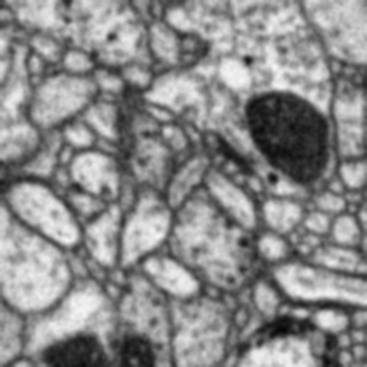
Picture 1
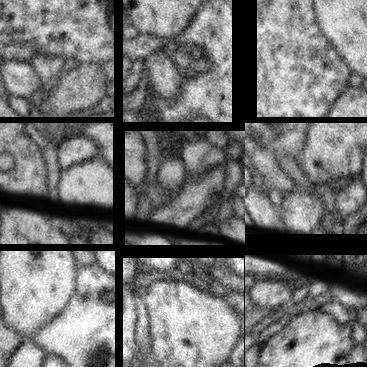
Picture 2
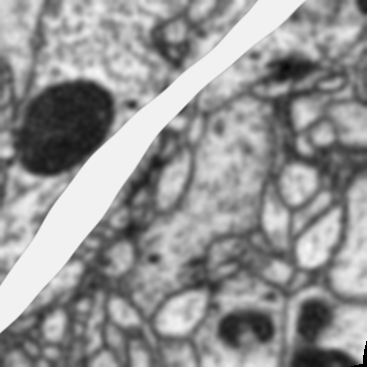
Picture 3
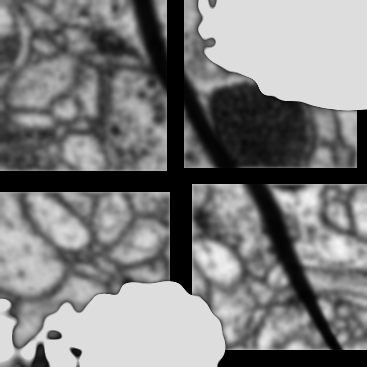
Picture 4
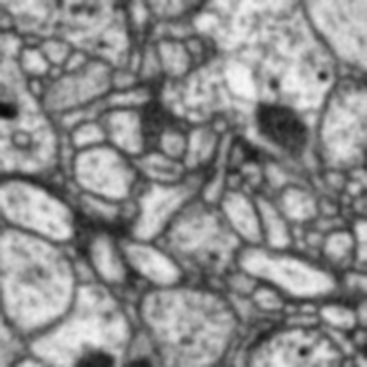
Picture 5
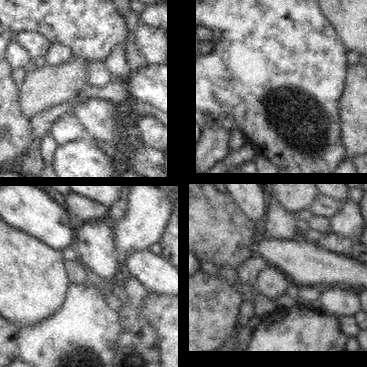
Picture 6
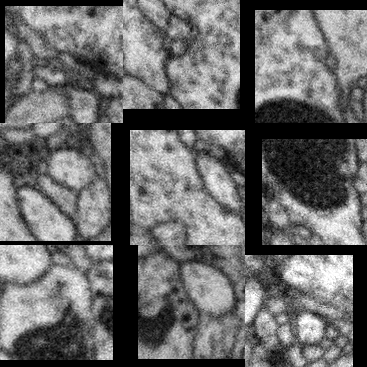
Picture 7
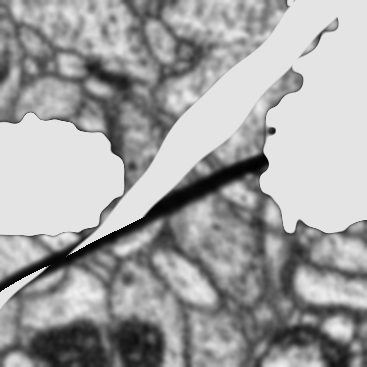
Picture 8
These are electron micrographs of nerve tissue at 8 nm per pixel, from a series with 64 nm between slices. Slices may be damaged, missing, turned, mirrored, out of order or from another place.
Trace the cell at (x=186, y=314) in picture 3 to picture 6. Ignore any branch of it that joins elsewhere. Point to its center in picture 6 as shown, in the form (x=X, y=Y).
(x=158, y=273)

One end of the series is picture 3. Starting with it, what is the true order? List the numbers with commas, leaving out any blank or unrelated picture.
3, 7, 4, 8, 1, 6, 5, 2

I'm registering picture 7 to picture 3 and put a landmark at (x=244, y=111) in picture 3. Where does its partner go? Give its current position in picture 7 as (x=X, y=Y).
(x=124, y=90)

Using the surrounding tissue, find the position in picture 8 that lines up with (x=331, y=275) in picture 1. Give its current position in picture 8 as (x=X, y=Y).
(x=338, y=274)

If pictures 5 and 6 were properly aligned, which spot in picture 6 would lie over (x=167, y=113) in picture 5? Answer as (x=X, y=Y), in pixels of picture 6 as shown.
(x=150, y=106)

